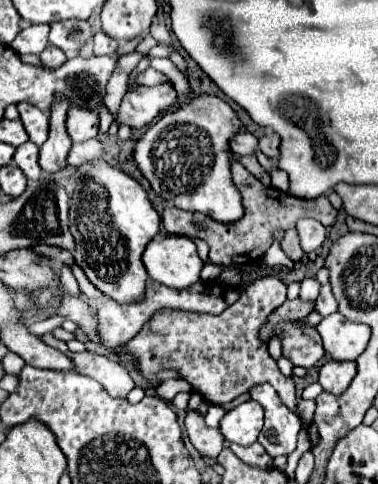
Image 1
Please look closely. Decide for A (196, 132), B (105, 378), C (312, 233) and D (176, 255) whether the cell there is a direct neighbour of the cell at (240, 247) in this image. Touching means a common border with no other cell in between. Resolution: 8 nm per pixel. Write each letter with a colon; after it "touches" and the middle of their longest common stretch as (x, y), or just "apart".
A: touches (209, 216)
B: apart
C: touches (298, 233)
D: touches (180, 235)

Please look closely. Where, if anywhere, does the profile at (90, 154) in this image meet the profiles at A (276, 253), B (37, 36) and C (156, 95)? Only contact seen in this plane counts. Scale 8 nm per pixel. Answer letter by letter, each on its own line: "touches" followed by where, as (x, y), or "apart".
A: apart
B: apart
C: apart

